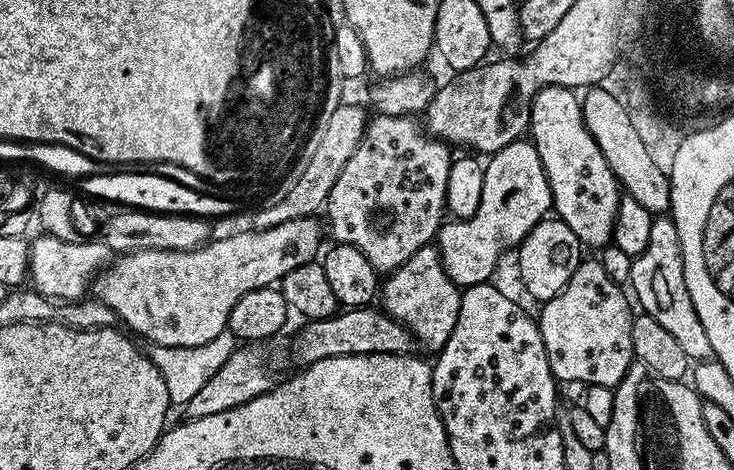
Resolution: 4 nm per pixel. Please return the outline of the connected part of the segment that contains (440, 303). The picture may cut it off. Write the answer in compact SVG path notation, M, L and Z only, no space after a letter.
M429 246L419 248L408 261L387 273L382 280L383 311L411 330L413 337L432 351L439 353L446 346L450 334L454 334L454 322L458 322L461 289L448 277L448 271L440 260L439 251Z

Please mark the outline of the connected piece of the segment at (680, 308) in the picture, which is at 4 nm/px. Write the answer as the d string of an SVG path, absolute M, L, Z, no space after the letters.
M660 214L653 219L650 242L646 242L646 250L632 261L631 284L636 291L637 302L644 307L641 308L643 315L652 316L654 322L659 322L679 342L682 350L686 350L688 357L699 362L712 356L710 338L706 338L702 318L698 318L698 310L694 310L694 302L690 302L690 290L686 290L680 239L671 215Z

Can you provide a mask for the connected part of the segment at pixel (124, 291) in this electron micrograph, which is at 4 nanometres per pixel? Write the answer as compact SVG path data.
M315 215L299 216L293 220L282 222L273 228L256 228L252 232L236 232L233 236L224 236L221 240L216 238L209 239L207 244L200 245L199 248L187 248L186 250L174 250L173 248L153 248L151 246L140 246L137 252L132 252L120 260L115 260L105 267L101 274L94 282L94 290L97 299L103 301L104 304L114 309L117 317L123 320L133 329L130 329L137 337L145 336L153 345L162 347L194 347L202 346L203 343L210 342L218 334L222 334L228 327L228 319L230 318L230 310L234 310L234 302L238 302L238 298L242 298L242 294L246 294L250 290L258 290L259 288L271 288L279 285L283 281L286 274L290 274L290 270L294 270L303 264L311 264L317 259L320 248L320 228L322 232L322 224L316 221Z

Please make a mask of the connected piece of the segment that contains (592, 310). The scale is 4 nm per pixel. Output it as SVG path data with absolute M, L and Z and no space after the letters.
M581 259L579 263L575 265L577 268L574 269L573 272L571 269L570 275L564 281L563 288L561 288L555 296L543 301L541 308L544 309L541 310L540 316L538 315L542 342L546 346L546 354L548 355L548 361L550 362L550 370L556 376L557 381L564 382L564 380L569 380L569 382L572 384L593 384L593 386L596 388L608 388L608 390L612 390L615 389L616 385L622 382L622 378L628 373L628 367L634 363L634 357L632 355L632 318L634 312L633 309L628 309L628 300L626 297L624 297L623 290L620 289L623 287L621 287L617 280L610 278L610 274L606 274L603 263L601 263L599 259L582 260L583 259Z

